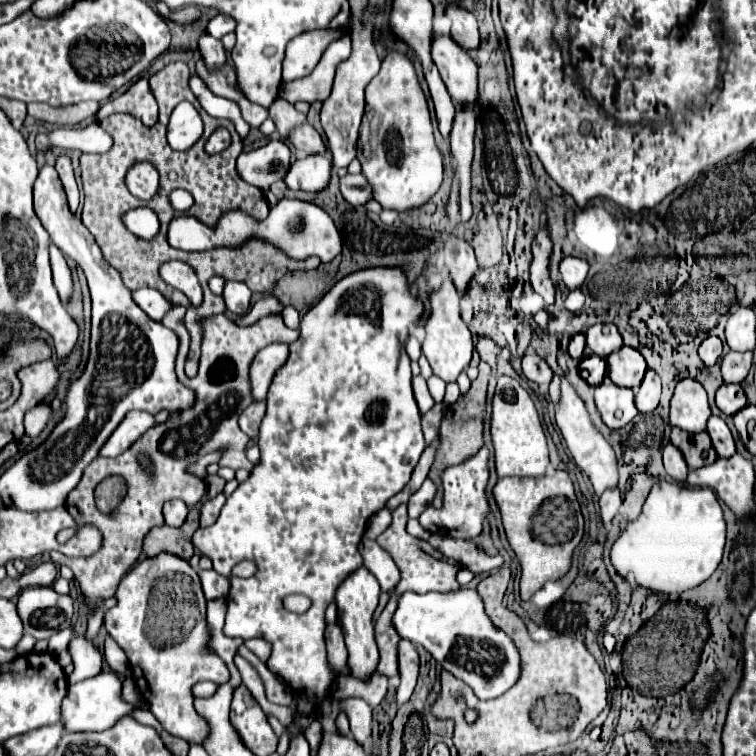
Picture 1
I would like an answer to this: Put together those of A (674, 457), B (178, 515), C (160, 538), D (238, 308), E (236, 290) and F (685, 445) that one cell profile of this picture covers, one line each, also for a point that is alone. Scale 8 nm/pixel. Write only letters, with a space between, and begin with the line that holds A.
A
B
C
D E
F

